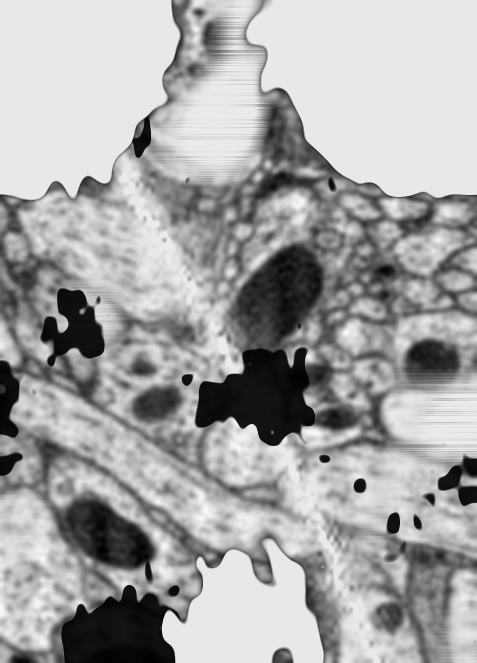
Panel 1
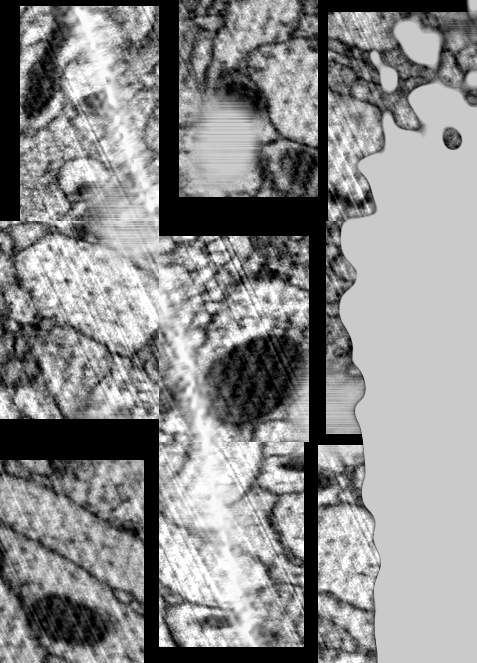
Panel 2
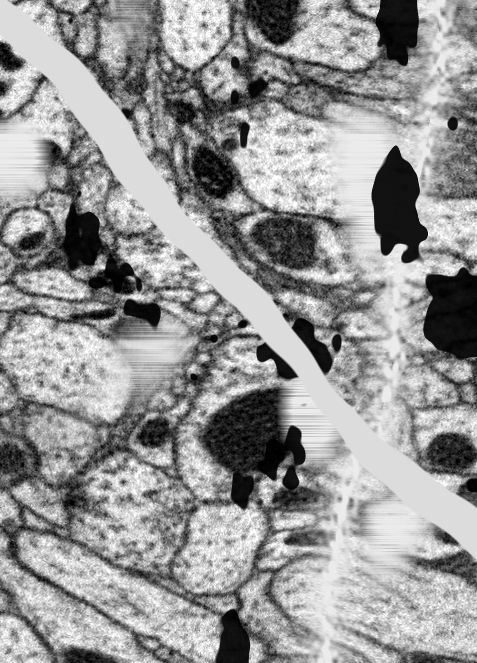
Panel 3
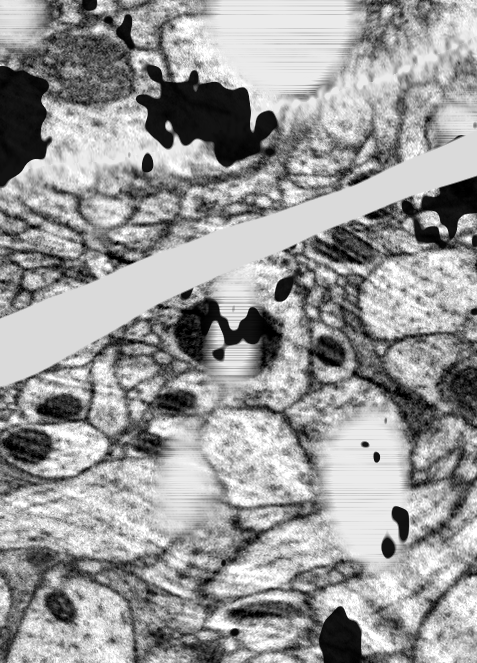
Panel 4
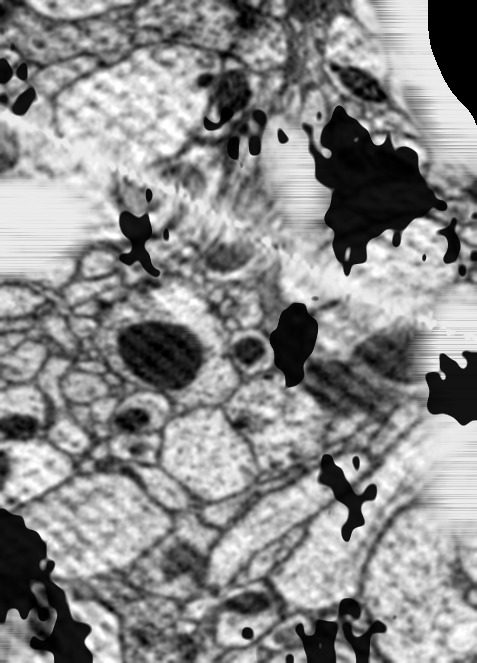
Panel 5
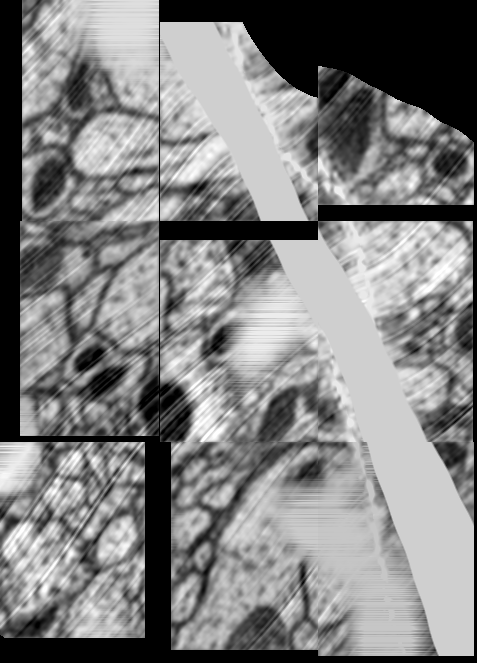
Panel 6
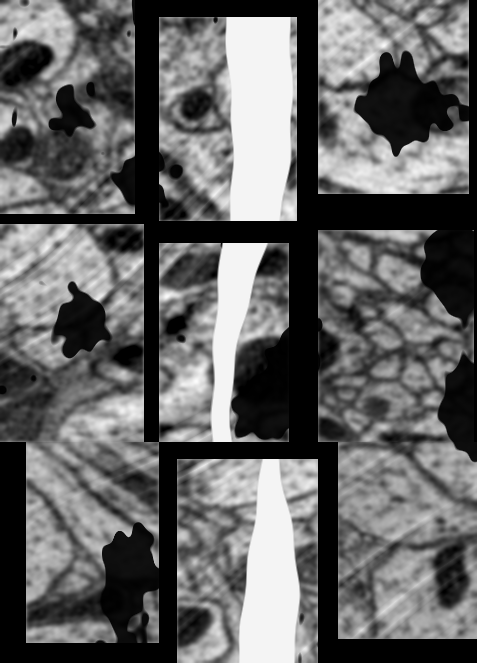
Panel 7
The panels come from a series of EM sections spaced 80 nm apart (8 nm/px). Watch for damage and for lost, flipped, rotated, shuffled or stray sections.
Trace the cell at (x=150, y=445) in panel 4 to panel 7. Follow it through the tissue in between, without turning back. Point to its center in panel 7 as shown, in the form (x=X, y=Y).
(x=304, y=509)

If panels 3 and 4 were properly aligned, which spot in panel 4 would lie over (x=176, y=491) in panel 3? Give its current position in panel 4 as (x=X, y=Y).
(x=303, y=411)

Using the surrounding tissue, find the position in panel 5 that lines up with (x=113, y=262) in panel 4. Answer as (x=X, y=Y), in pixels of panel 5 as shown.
(x=67, y=323)

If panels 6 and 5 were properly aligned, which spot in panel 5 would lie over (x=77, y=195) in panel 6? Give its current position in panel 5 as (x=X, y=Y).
(x=263, y=572)

